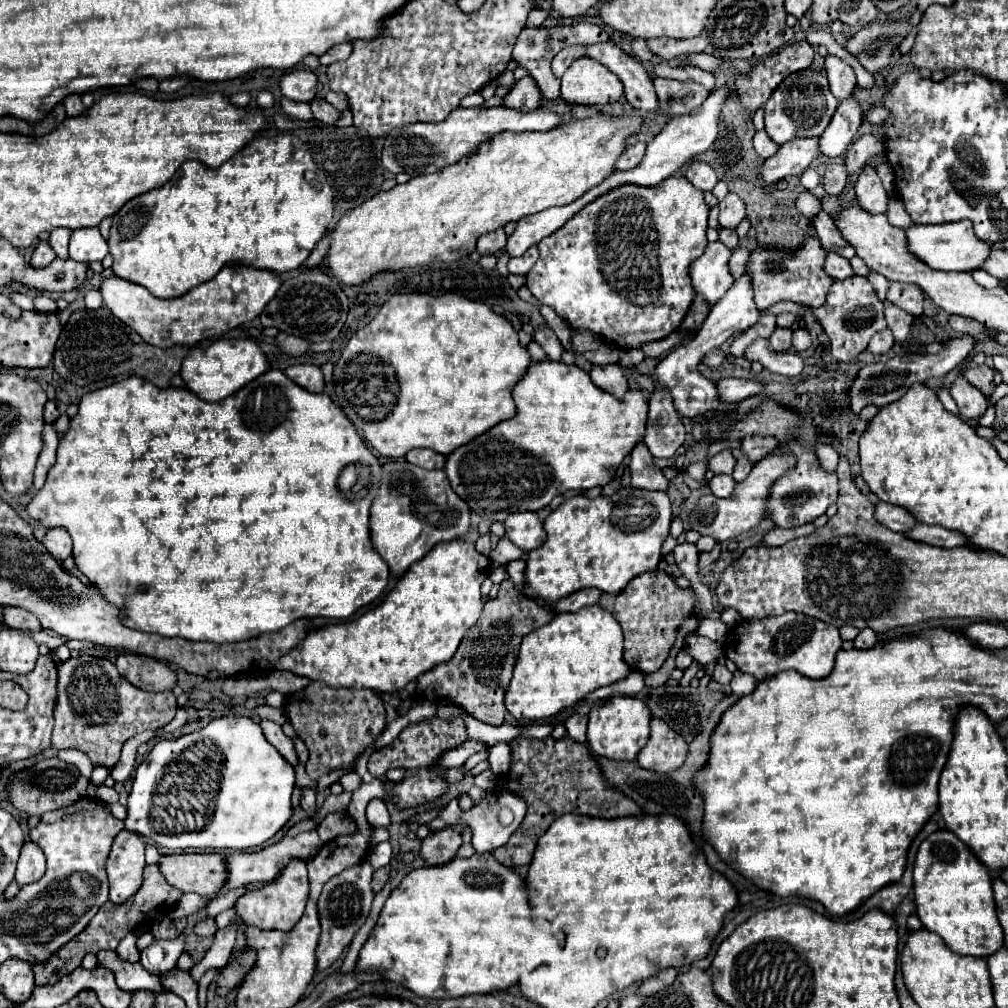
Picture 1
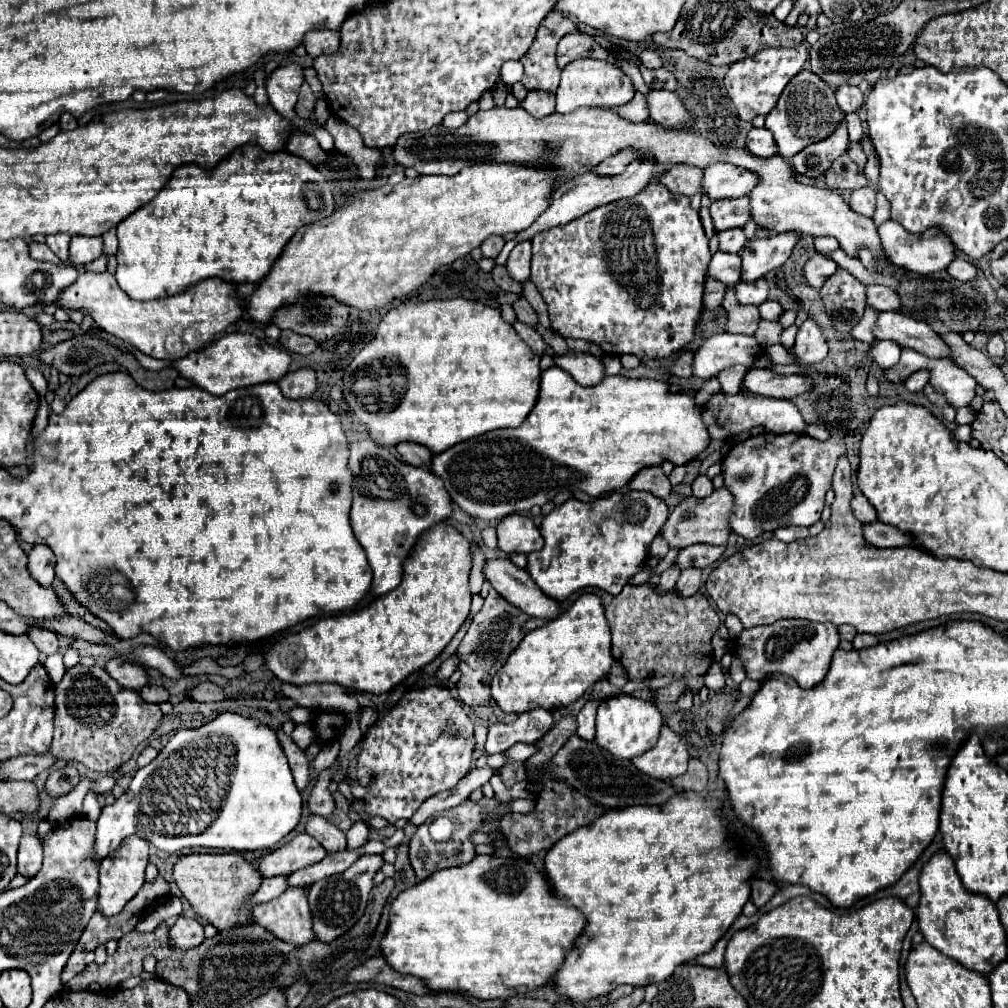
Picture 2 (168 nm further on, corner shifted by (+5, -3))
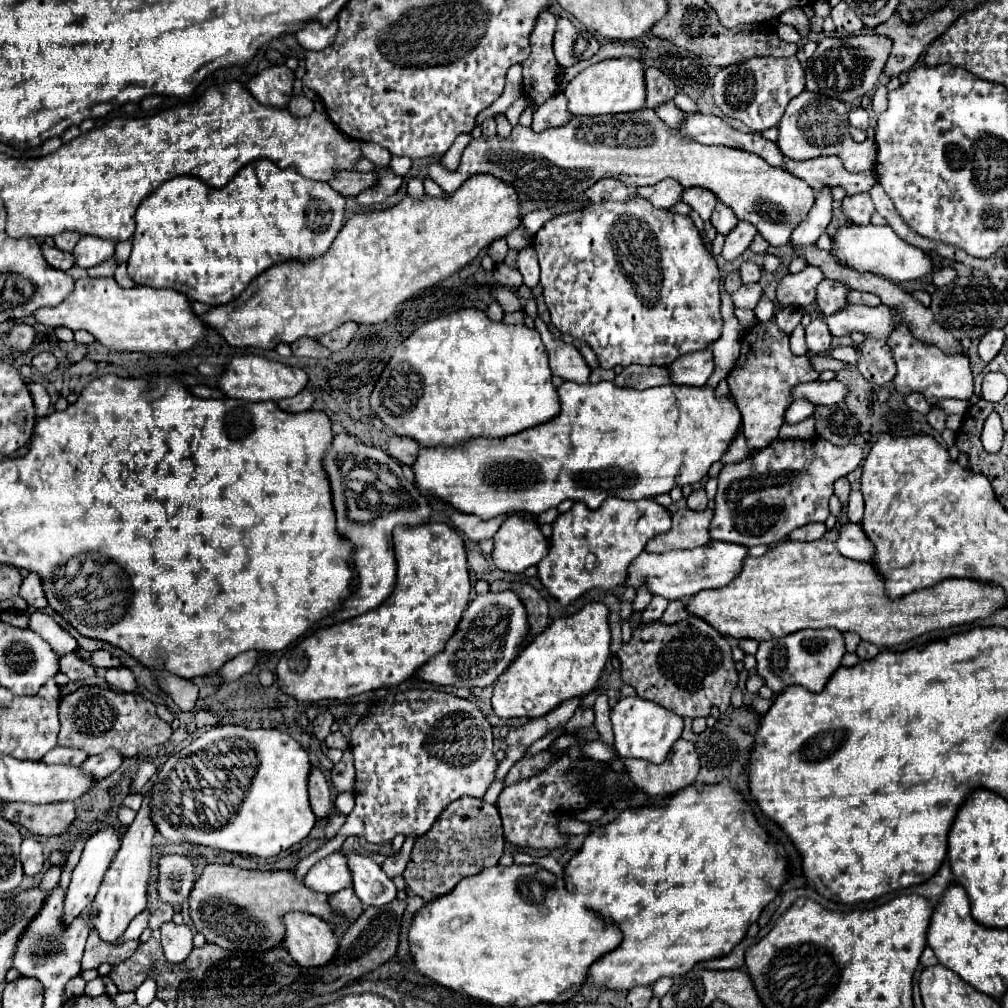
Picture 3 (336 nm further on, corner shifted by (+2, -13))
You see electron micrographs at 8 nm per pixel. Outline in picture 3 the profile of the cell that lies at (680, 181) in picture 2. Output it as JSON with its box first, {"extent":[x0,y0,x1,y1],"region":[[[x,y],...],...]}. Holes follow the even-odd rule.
{"extent":[635,180,683,208],"region":[[[661,180],[659,184],[643,186],[635,190],[639,198],[649,200],[655,208],[671,208],[673,204],[681,202],[681,192],[683,192],[683,186],[675,184],[675,180]]]}

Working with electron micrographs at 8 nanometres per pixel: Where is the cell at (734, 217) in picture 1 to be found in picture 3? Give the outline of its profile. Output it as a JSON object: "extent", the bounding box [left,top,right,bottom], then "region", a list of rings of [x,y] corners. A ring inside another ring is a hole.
{"extent":[711,202,739,236],"region":[[[717,202],[717,204],[715,204],[715,210],[713,210],[713,214],[711,214],[711,222],[713,222],[713,226],[717,228],[719,234],[727,236],[727,232],[731,232],[739,220],[737,220],[737,216],[731,212],[731,208],[727,208],[725,204],[719,204],[719,202]]]}

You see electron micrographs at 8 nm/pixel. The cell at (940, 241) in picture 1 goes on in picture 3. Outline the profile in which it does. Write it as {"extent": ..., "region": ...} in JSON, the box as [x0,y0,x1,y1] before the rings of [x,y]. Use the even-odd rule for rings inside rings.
{"extent":[831,224,933,282],"region":[[[845,224],[837,228],[835,236],[831,238],[831,254],[839,260],[839,264],[853,268],[857,272],[871,272],[883,276],[891,282],[905,282],[917,280],[933,270],[933,262],[927,252],[905,244],[889,226],[875,226],[875,224]]]}

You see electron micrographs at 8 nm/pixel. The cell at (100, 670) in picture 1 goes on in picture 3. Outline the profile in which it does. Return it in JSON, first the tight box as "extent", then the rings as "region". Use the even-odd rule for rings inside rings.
{"extent":[59,688,171,758],"region":[[[79,688],[65,696],[59,704],[59,744],[81,748],[87,754],[101,754],[107,748],[117,748],[125,758],[137,756],[143,750],[163,744],[171,736],[171,726],[155,714],[155,704],[137,692],[113,692],[103,688]]]}

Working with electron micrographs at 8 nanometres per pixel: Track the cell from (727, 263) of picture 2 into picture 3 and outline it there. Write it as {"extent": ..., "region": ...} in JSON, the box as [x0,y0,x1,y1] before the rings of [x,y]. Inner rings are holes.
{"extent":[741,260,761,284],"region":[[[747,260],[747,262],[743,262],[743,266],[741,266],[741,278],[743,278],[743,284],[749,284],[749,282],[759,282],[759,278],[761,278],[761,266],[759,264],[755,264],[753,260]]]}

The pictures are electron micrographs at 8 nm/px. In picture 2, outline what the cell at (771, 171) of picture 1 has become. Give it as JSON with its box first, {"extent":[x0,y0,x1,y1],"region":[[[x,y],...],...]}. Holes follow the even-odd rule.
{"extent":[704,162,756,200],"region":[[[716,162],[704,170],[704,194],[712,200],[718,198],[740,198],[752,192],[756,186],[756,176],[742,166],[732,166],[728,162]]]}

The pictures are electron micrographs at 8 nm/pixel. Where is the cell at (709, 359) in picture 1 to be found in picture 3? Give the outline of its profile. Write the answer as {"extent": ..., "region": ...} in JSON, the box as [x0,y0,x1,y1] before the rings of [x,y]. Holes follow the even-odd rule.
{"extent":[613,366,671,390],"region":[[[627,366],[613,382],[619,388],[635,388],[635,390],[671,384],[667,368],[659,368],[659,366]]]}

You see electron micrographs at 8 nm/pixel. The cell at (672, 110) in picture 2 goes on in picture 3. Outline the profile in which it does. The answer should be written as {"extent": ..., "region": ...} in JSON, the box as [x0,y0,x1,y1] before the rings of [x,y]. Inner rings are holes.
{"extent":[679,114,785,166],"region":[[[687,114],[683,128],[679,130],[683,136],[691,138],[699,144],[715,144],[715,146],[731,146],[745,152],[753,152],[761,156],[771,166],[783,166],[785,156],[779,152],[779,146],[775,142],[765,140],[761,134],[755,132],[739,132],[731,128],[727,122],[723,122],[719,116],[705,116],[705,114]]]}

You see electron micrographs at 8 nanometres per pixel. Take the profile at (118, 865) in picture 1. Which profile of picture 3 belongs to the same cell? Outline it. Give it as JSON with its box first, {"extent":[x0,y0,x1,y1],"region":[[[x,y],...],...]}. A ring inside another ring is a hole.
{"extent":[91,792,155,942],"region":[[[145,792],[141,810],[137,812],[135,822],[127,828],[127,834],[121,840],[121,848],[115,854],[115,862],[111,862],[111,868],[107,868],[103,884],[91,904],[91,924],[99,932],[101,940],[115,942],[127,930],[129,922],[147,906],[153,834],[155,834],[155,824],[151,824],[151,794]]]}

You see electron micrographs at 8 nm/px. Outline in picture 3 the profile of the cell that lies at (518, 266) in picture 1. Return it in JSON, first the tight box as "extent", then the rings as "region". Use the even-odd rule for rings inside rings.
{"extent":[517,248,539,288],"region":[[[525,248],[519,252],[517,258],[517,268],[523,276],[523,284],[527,284],[529,288],[535,288],[539,284],[539,262],[535,256],[535,248]]]}

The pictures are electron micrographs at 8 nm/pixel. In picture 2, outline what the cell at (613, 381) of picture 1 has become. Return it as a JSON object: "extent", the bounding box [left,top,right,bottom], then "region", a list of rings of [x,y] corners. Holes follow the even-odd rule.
{"extent":[554,352,606,386],"region":[[[568,352],[566,356],[554,356],[554,358],[556,358],[558,366],[564,368],[582,386],[594,386],[594,384],[602,382],[602,378],[606,376],[604,364],[598,358],[594,358],[592,354]]]}

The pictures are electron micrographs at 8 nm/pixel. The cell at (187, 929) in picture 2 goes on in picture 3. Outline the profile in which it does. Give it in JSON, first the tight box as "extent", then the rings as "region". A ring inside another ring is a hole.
{"extent":[159,922,193,964],"region":[[[163,922],[159,930],[161,930],[161,946],[163,946],[163,952],[165,952],[167,960],[173,962],[173,964],[183,962],[193,950],[191,928],[185,926],[185,924]]]}

